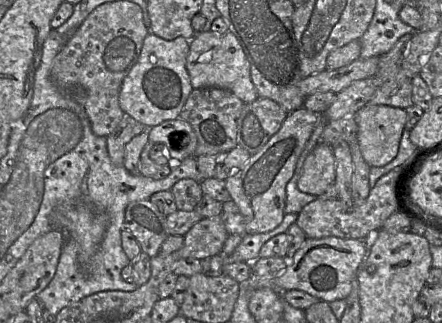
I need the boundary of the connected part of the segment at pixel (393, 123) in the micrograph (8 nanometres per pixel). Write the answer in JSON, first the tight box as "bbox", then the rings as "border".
{"bbox":[354,105,405,167],"border":[[[365,105],[354,116],[357,140],[365,162],[382,167],[397,155],[405,129],[405,109],[384,105]]]}

